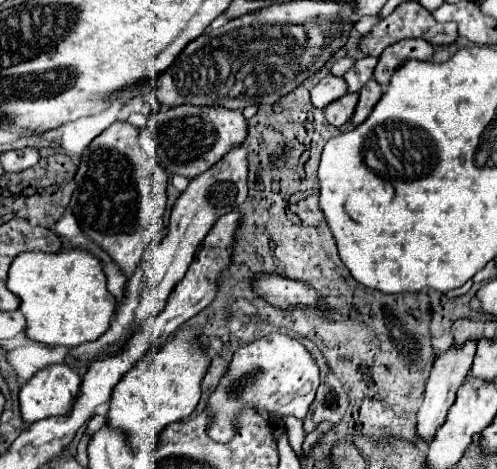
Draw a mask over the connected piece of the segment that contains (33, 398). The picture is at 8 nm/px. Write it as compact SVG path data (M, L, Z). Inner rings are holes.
M66 364L38 370L20 390L20 412L28 422L68 414L80 388L80 376Z

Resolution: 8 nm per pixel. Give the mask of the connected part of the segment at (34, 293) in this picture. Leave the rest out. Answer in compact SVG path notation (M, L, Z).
M84 248L18 254L8 272L8 288L22 300L26 336L42 344L72 348L96 340L110 328L116 310L116 300L106 288L102 260Z

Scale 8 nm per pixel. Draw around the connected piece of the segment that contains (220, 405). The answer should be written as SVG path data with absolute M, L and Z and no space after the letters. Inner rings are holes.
M284 334L260 338L234 352L224 376L220 378L220 384L206 402L212 412L206 432L216 442L230 442L236 436L236 424L244 408L278 414L280 418L296 416L302 420L308 414L318 384L318 366L310 352L298 340Z

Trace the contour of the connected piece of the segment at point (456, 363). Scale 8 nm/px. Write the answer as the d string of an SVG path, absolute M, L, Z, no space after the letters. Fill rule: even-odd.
M466 342L466 346L462 346L460 350L446 350L444 354L440 354L434 360L432 372L426 380L426 392L424 392L424 402L418 410L418 424L416 424L416 438L422 444L428 444L436 430L444 424L444 418L448 414L448 408L454 404L456 400L456 392L462 386L462 382L466 380L470 368L472 368L472 360L474 360L474 352L476 352L476 344L474 342Z

